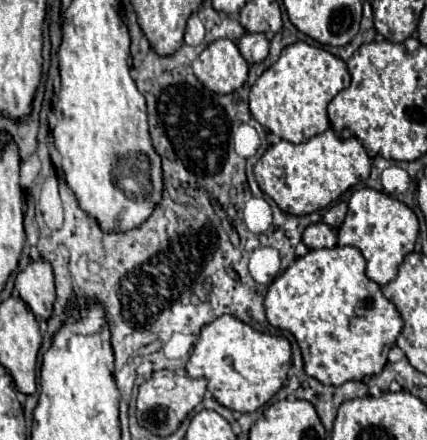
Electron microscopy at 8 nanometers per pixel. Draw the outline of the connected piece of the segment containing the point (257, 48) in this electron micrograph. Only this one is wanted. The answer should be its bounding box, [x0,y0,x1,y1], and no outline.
[238,33,268,65]

